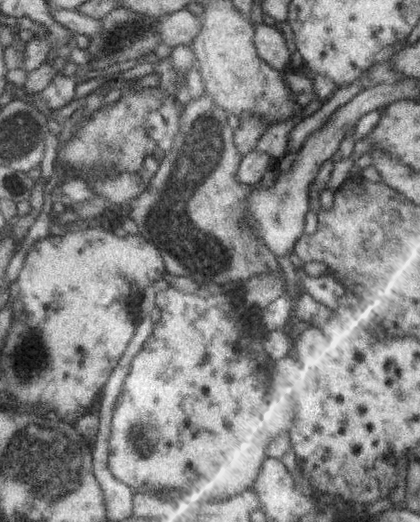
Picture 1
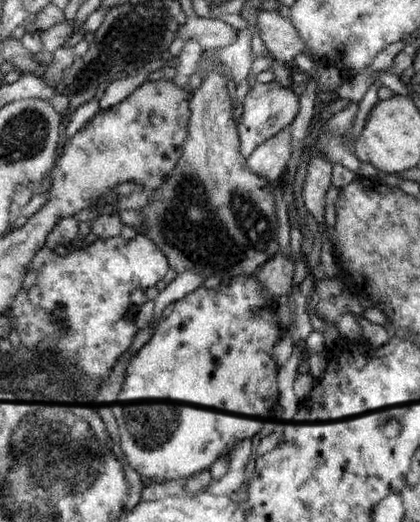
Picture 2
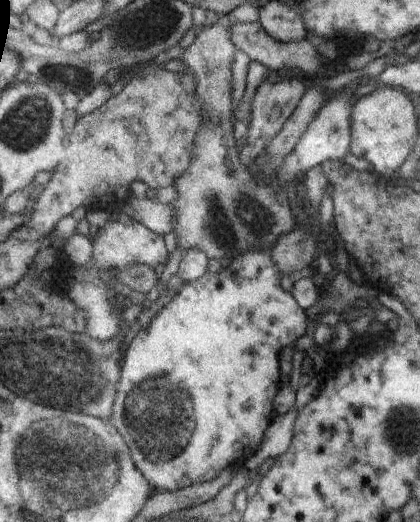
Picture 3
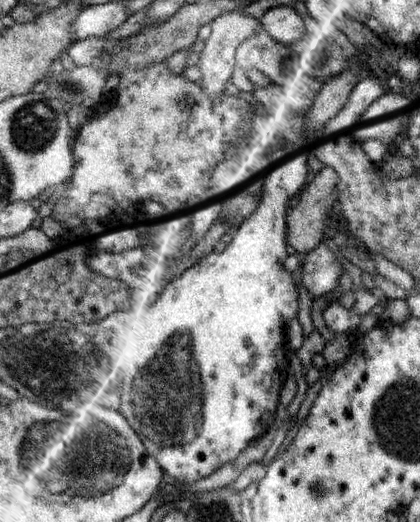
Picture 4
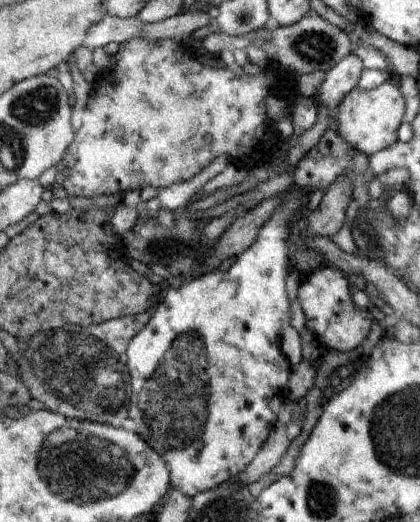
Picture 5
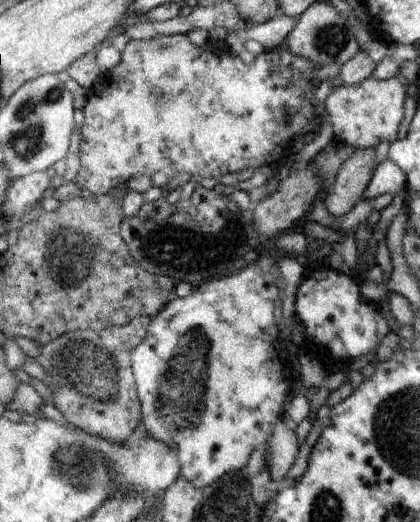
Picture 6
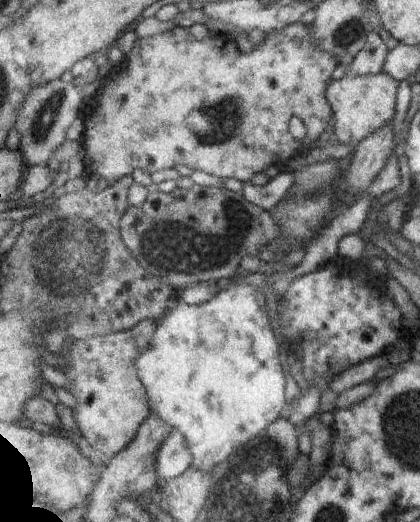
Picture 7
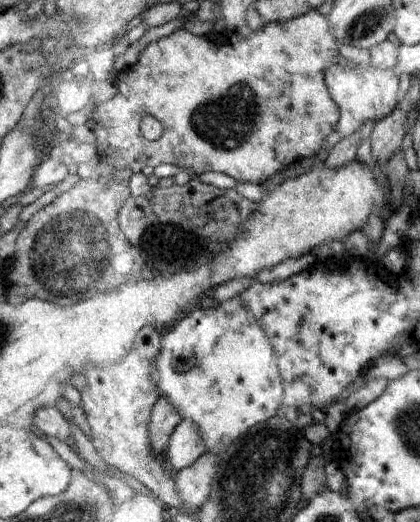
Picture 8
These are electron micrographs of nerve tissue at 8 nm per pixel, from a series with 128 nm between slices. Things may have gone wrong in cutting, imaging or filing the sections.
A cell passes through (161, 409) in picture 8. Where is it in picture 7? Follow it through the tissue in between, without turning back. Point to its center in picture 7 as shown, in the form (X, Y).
(132, 472)

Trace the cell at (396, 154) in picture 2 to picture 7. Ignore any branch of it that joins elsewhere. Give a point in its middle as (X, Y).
(361, 104)

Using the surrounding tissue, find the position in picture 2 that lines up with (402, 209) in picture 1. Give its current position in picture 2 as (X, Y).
(405, 209)

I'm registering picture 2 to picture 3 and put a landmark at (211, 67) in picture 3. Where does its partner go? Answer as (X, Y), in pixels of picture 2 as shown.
(211, 70)

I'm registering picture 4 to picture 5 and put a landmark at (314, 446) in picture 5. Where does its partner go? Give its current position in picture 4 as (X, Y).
(315, 435)

